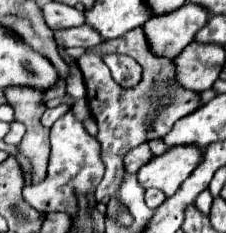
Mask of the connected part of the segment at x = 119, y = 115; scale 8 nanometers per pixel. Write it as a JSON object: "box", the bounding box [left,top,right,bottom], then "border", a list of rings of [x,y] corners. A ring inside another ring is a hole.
{"box":[76,27,200,195],"border":[[[136,27],[118,39],[102,41],[96,47],[88,47],[86,53],[76,63],[84,75],[86,101],[94,121],[98,123],[96,139],[100,139],[102,155],[106,163],[106,175],[100,185],[104,185],[110,195],[124,179],[124,155],[142,143],[148,143],[152,139],[162,139],[180,117],[200,107],[200,95],[192,91],[184,91],[178,83],[174,83],[174,63],[170,59],[156,59],[148,51],[148,43],[144,39],[142,27]],[[106,53],[128,53],[132,59],[136,59],[144,69],[142,81],[132,89],[120,87],[110,77],[110,69],[102,61],[102,55]]]}

